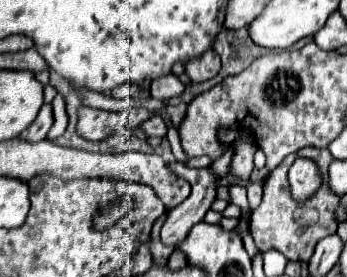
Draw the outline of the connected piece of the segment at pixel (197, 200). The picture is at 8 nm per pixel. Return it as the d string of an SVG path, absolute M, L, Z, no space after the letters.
M179 161L167 163L167 167L175 175L191 183L191 195L181 205L169 211L169 217L161 227L161 243L175 247L179 245L179 241L183 241L183 237L187 237L187 233L191 231L195 223L203 221L205 213L209 211L215 199L215 177L217 175L209 169L189 169Z

